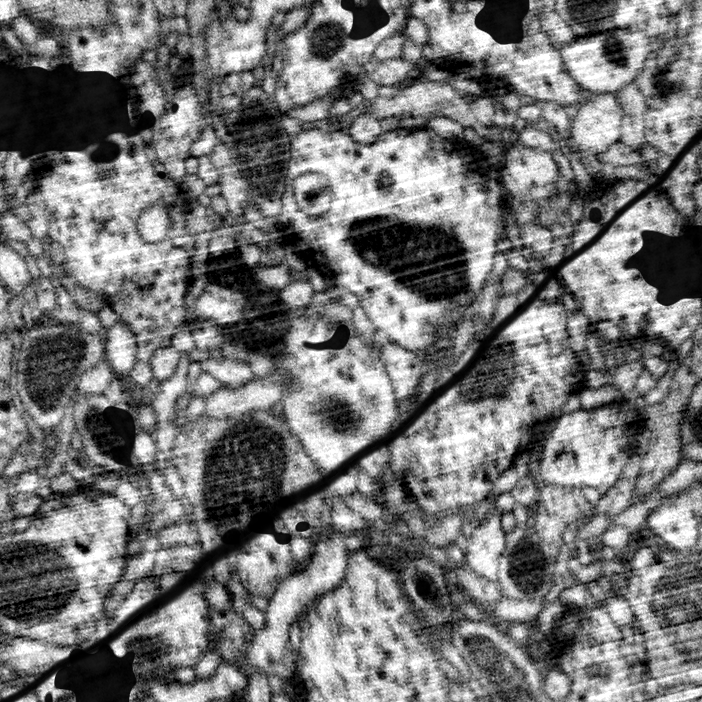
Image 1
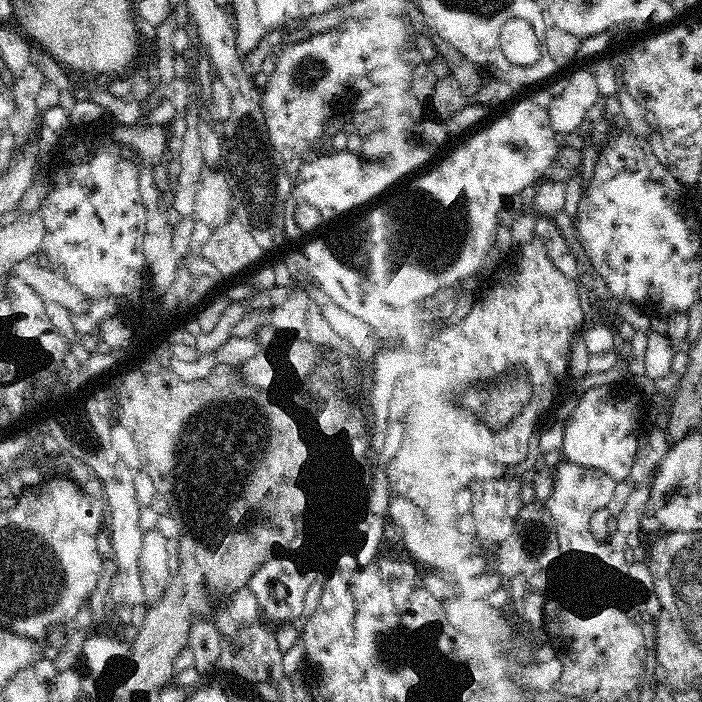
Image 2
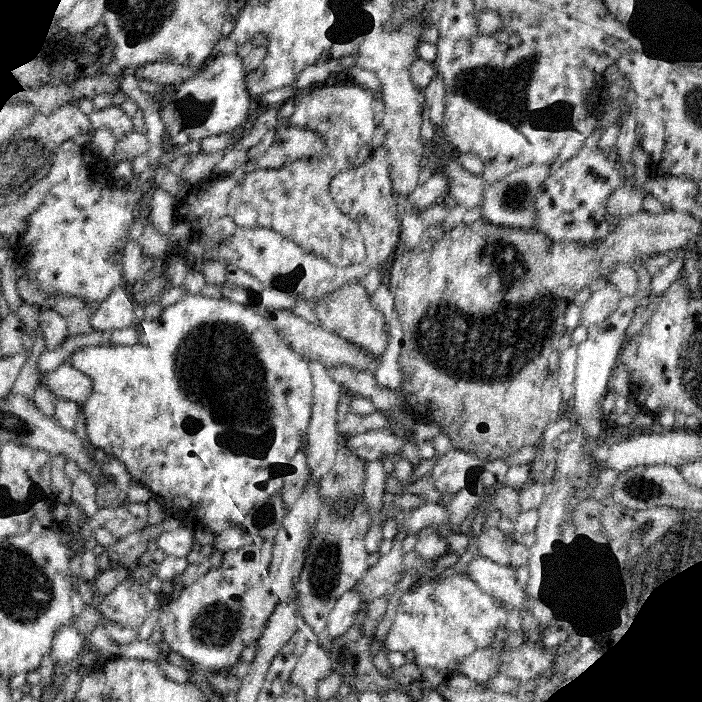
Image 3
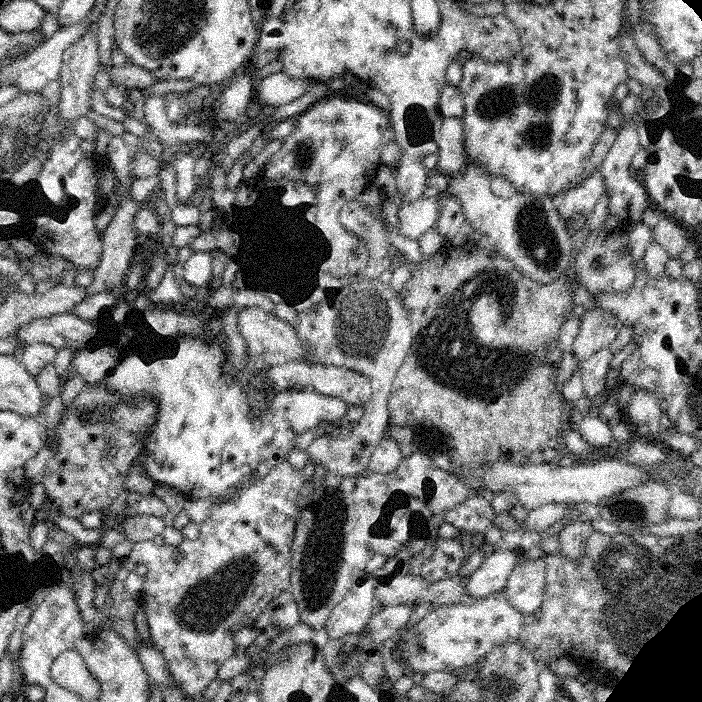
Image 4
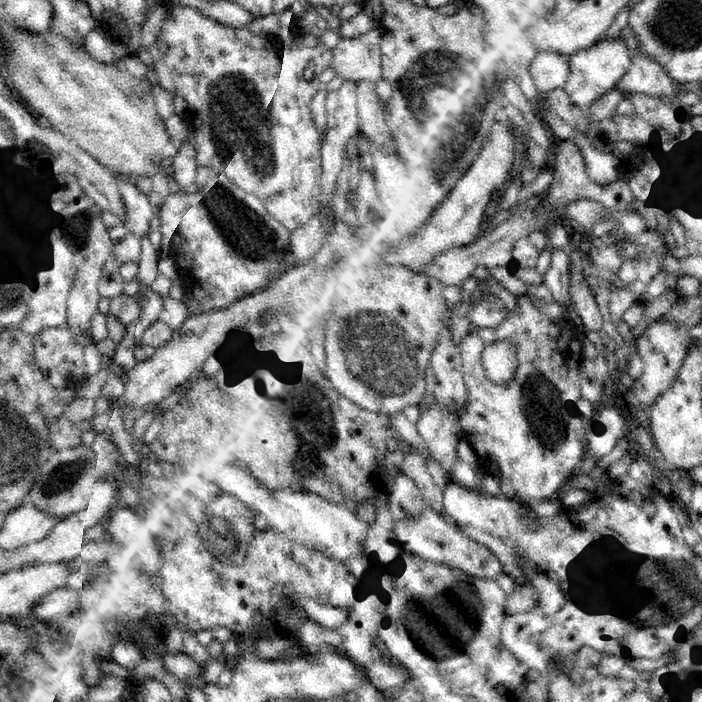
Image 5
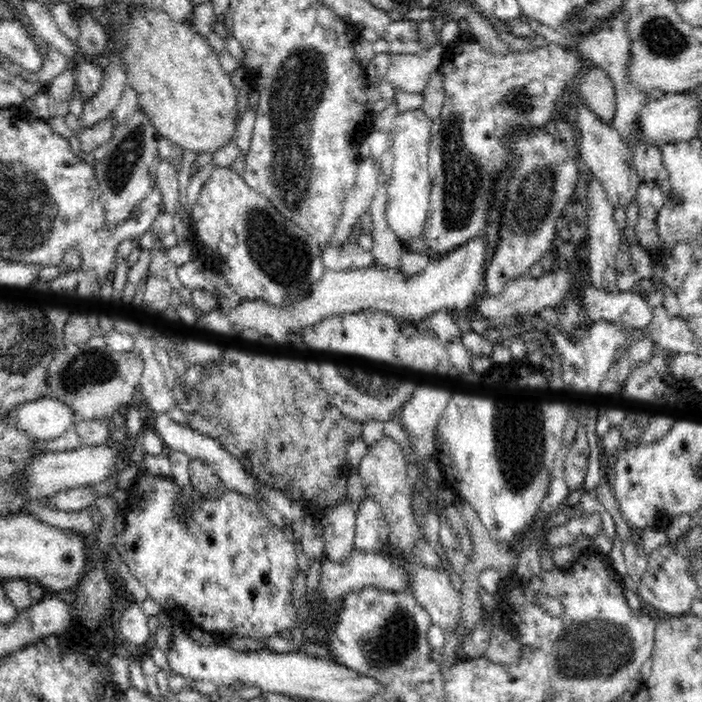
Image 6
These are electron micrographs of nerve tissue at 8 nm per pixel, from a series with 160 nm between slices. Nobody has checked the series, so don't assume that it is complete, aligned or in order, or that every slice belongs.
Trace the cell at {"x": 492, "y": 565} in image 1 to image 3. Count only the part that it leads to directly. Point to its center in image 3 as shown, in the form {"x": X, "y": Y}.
{"x": 295, "y": 199}

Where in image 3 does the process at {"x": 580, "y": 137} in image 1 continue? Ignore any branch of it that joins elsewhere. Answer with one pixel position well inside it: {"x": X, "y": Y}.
{"x": 66, "y": 381}

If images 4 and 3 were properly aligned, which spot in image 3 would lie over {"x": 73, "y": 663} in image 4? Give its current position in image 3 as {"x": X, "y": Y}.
{"x": 94, "y": 687}

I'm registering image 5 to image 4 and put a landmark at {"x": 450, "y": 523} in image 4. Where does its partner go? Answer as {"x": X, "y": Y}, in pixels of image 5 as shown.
{"x": 154, "y": 315}

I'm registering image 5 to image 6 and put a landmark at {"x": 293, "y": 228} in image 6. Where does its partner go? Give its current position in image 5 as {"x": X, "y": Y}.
{"x": 271, "y": 216}

